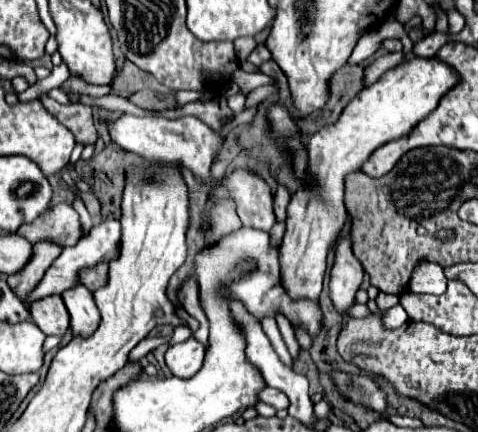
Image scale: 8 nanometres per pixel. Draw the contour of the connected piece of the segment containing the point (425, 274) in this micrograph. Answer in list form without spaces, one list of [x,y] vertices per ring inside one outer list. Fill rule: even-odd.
[[[420,262],[414,272],[408,290],[416,294],[444,294],[448,286],[448,278],[444,276],[444,268],[430,262]]]

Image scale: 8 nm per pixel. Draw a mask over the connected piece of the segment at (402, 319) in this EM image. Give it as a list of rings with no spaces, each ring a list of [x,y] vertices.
[[[400,304],[384,310],[384,314],[382,314],[382,324],[384,324],[386,330],[396,330],[396,328],[404,326],[408,320],[410,318],[408,318],[408,314],[404,312],[404,308]]]

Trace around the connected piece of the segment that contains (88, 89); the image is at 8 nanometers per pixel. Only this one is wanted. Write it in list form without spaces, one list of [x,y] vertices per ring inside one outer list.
[[[68,78],[60,90],[64,94],[86,94],[86,96],[92,96],[92,98],[98,98],[98,96],[106,96],[110,92],[110,86],[92,86],[88,82],[84,82],[82,78]]]

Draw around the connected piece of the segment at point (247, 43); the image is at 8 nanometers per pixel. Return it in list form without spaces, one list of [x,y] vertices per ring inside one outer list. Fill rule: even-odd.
[[[238,38],[234,41],[235,51],[240,61],[245,60],[256,46],[257,42],[254,38]]]

